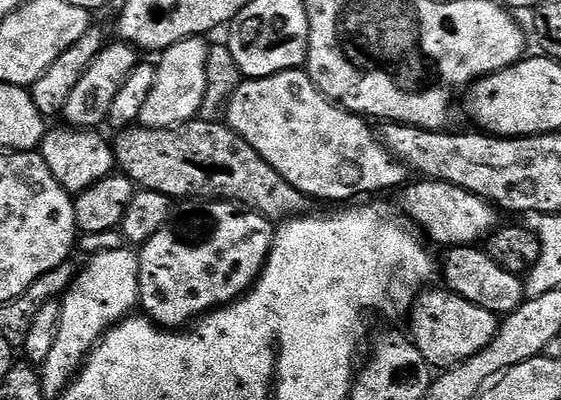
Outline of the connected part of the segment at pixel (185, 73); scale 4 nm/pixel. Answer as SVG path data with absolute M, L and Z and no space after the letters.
M201 36L176 42L158 59L154 91L142 107L137 122L148 128L168 128L195 118L203 105L206 93L206 65L210 51L209 42Z

